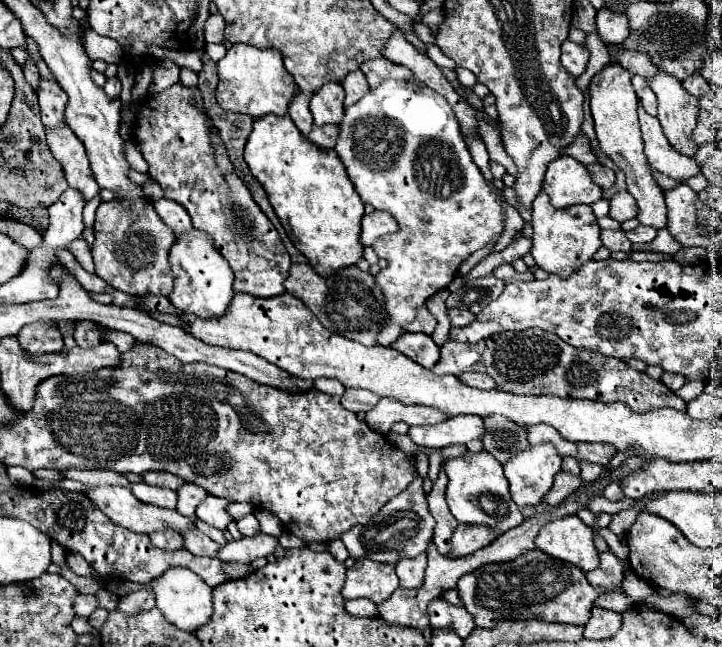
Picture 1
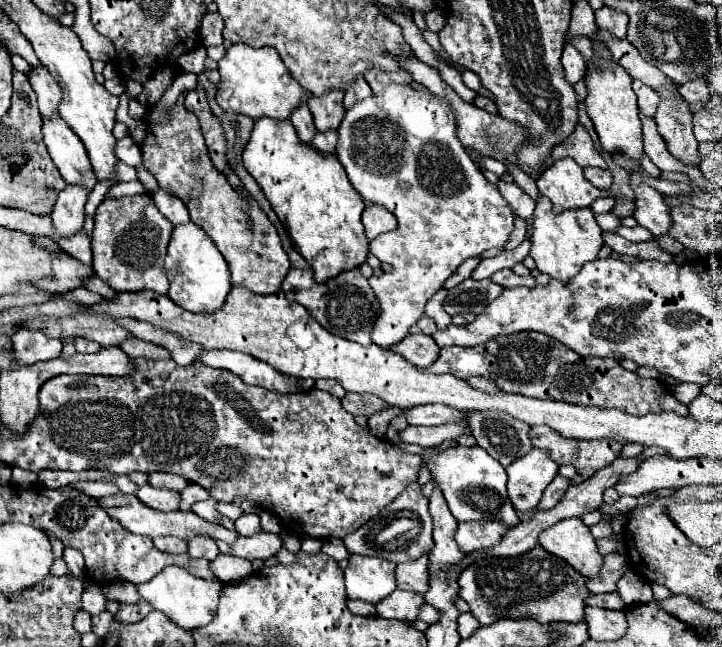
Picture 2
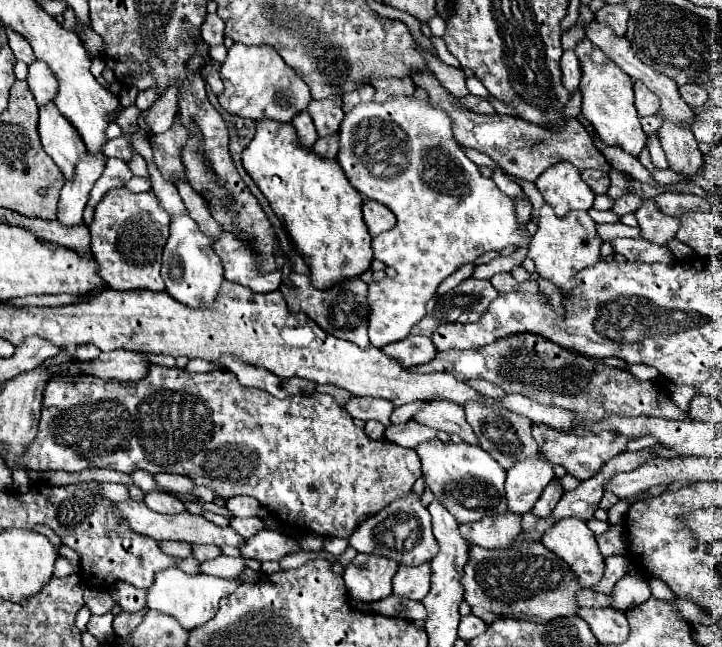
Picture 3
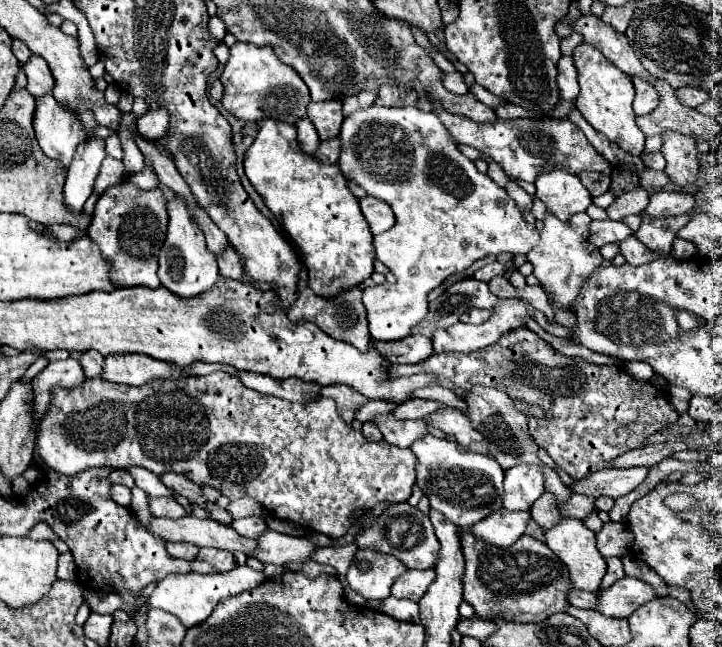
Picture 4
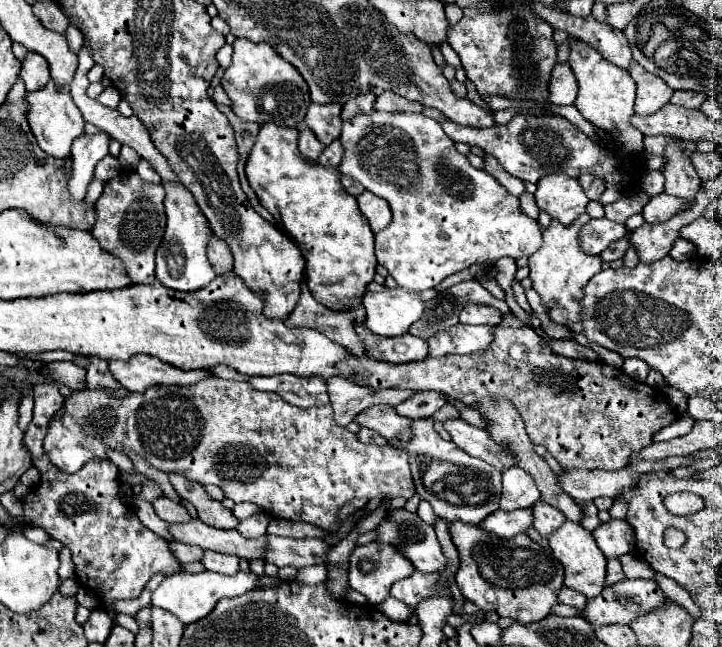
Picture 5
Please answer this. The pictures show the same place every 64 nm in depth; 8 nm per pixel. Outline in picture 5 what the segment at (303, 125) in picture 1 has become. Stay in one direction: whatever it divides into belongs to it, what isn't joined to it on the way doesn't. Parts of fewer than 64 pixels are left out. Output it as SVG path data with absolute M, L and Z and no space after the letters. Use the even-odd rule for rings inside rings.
M304 124L300 128L300 138L298 138L298 150L302 152L302 156L308 160L318 160L318 154L322 148L324 148L322 142L318 142L314 132L310 132L310 128Z

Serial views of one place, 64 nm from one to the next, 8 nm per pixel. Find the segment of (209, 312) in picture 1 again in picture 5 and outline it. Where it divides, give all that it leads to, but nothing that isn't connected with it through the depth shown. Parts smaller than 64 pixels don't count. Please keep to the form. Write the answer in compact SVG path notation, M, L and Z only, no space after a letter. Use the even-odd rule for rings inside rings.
M164 184L164 188L168 226L160 248L156 250L156 278L166 288L172 288L176 292L196 292L216 278L214 266L206 256L206 238L210 238L210 226L206 216L198 210L194 196L182 184Z

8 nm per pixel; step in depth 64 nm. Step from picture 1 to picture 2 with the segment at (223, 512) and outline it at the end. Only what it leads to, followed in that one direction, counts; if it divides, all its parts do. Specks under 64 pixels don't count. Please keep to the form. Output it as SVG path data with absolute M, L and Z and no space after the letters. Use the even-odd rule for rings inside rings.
M208 498L208 500L204 500L204 502L196 502L196 504L192 506L192 512L198 514L200 518L204 518L206 522L220 524L222 514L216 510L216 504L218 504L218 502L216 502L214 498Z

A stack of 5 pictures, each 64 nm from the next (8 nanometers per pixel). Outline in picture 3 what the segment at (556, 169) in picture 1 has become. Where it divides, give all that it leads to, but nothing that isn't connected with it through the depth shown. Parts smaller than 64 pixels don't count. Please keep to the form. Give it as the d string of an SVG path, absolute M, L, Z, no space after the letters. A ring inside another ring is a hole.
M558 162L548 168L536 180L536 186L556 216L566 216L570 210L590 210L596 196L580 178L580 170L570 162ZM612 168L609 173L611 185L607 194L613 199L617 199L628 192L628 182L633 178L630 175L617 171L614 168Z

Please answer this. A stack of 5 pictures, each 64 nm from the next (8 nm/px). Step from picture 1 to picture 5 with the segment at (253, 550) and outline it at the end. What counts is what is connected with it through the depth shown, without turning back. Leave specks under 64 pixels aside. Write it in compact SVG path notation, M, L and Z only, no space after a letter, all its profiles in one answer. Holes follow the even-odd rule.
M266 536L264 562L272 562L276 566L312 566L324 564L324 554L328 546L320 538L286 538L286 536Z

